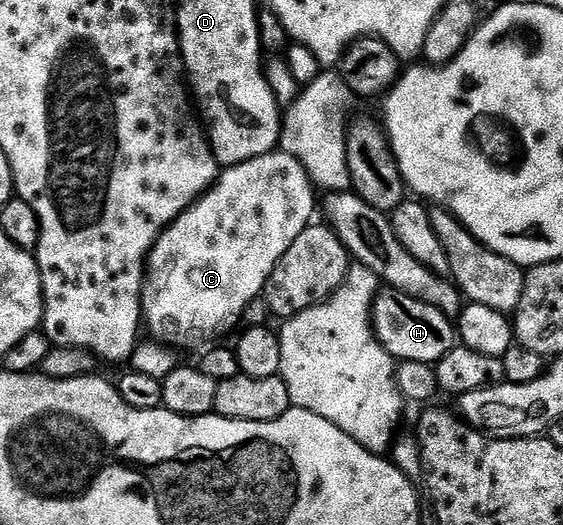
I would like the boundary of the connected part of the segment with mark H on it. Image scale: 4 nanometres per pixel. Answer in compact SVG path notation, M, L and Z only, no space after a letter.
M384 291L372 306L372 323L384 350L397 362L417 361L431 365L443 359L458 344L453 322L442 311L425 301L395 291Z

